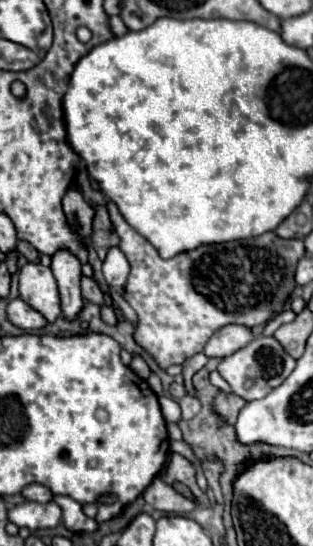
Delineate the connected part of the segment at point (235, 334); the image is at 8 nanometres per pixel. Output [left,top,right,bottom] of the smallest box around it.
[204,325,254,357]

